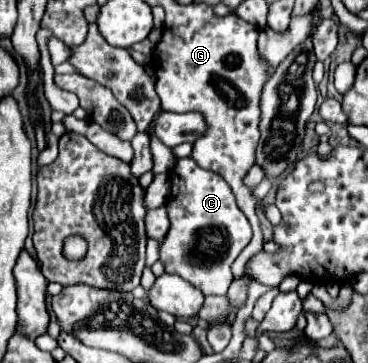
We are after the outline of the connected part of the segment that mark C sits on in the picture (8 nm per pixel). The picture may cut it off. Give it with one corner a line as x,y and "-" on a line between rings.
178,159
170,181
172,195
166,205
170,231
160,245
160,259
168,273
184,277
204,295
226,295
234,279
230,267
252,239
250,223
236,205
230,185
218,173
198,167
194,159

